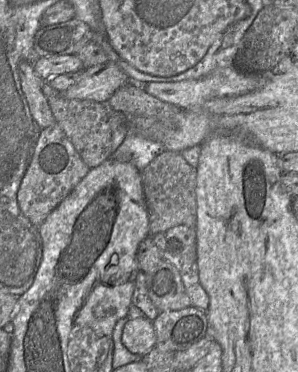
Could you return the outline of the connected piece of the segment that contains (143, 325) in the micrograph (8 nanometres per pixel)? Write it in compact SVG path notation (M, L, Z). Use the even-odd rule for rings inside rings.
M147 317L129 319L125 323L122 343L131 353L143 356L155 346L155 342L153 323Z

